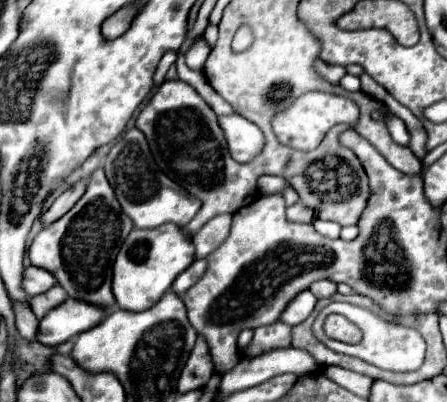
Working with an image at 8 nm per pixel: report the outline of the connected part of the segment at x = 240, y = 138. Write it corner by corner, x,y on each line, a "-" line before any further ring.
239,114
219,116
217,122
225,134
225,140
227,140
227,146
229,146
233,160
249,162
261,152
263,134
253,122
245,120

